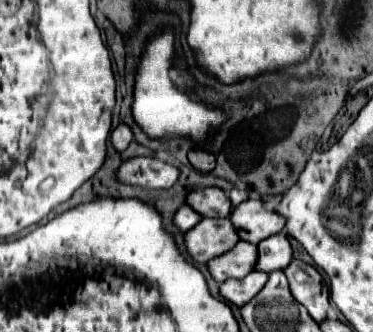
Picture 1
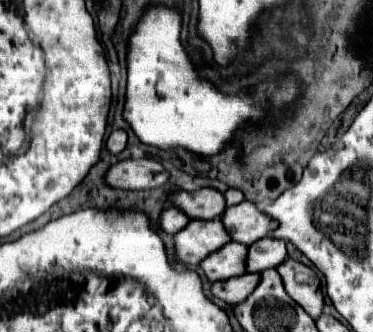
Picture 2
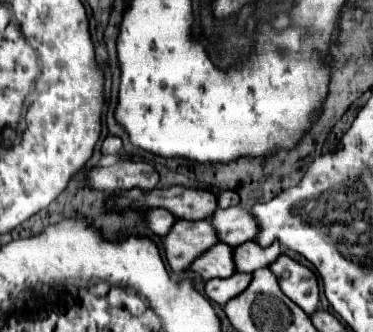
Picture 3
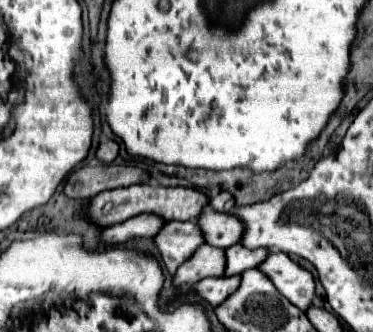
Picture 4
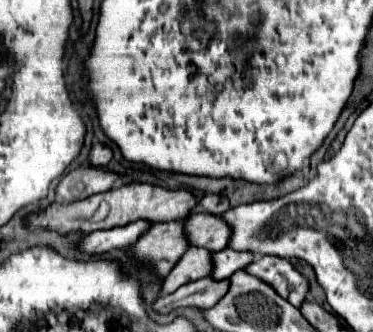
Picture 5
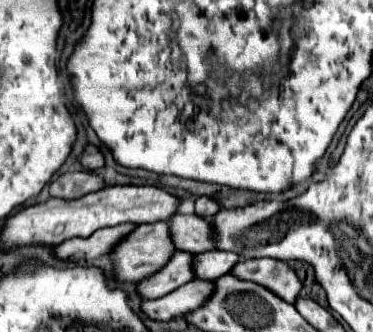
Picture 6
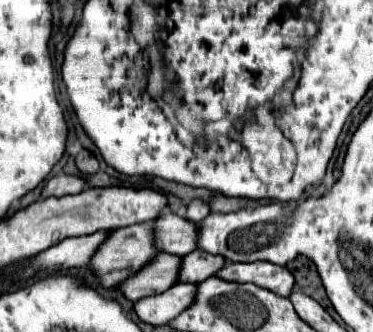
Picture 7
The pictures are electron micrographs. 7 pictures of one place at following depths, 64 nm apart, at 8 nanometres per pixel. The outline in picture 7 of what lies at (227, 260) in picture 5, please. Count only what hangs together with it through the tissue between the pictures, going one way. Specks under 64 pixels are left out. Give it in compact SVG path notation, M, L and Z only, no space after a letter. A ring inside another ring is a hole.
M190 252L184 256L182 268L180 268L180 282L204 282L206 278L214 276L218 270L226 266L224 256L214 256L210 252Z

